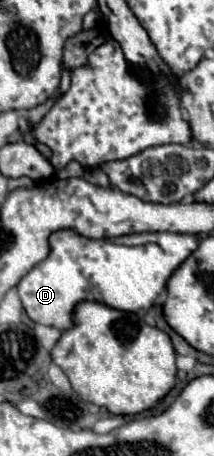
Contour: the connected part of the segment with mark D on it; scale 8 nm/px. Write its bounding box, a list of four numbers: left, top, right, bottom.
[16,229,198,329]

